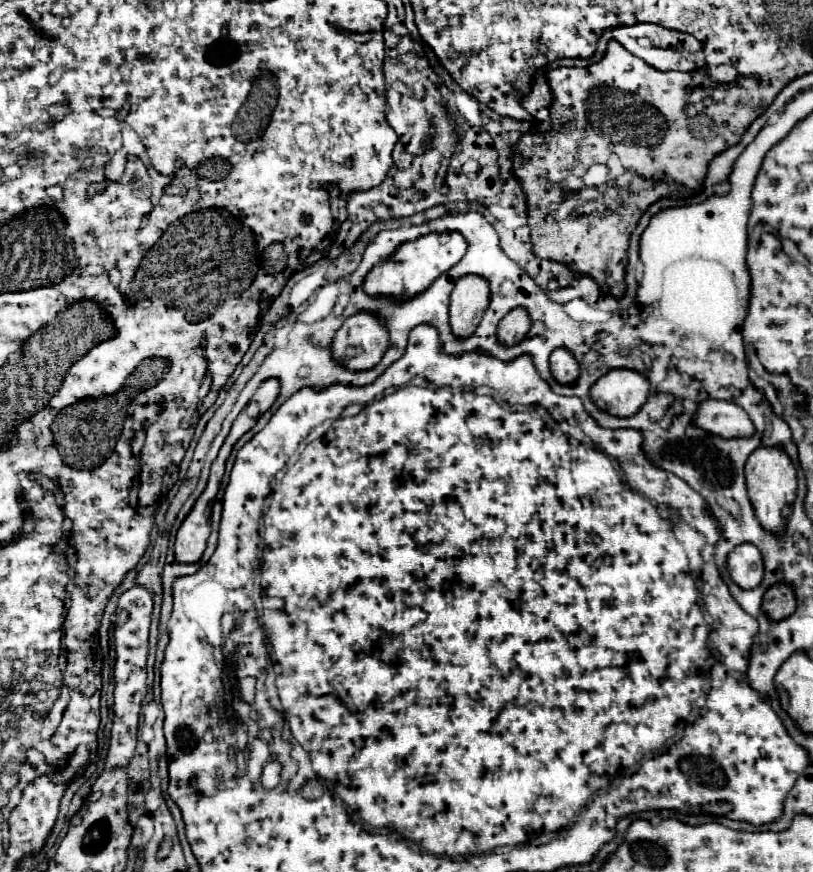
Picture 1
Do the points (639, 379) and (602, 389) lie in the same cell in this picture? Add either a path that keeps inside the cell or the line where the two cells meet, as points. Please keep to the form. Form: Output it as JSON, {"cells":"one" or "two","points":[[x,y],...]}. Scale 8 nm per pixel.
{"cells":"one","points":[[620,388]]}

